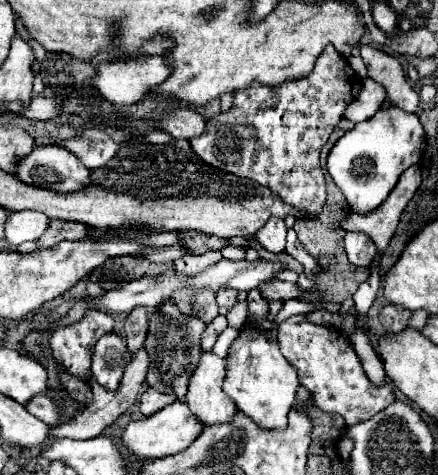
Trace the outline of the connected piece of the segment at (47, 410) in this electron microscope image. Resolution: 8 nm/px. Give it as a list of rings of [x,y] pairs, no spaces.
[[[36,394],[36,396],[32,396],[32,398],[24,404],[24,408],[26,408],[32,416],[36,416],[38,420],[42,420],[42,422],[48,424],[48,426],[60,424],[60,408],[58,408],[46,394]]]

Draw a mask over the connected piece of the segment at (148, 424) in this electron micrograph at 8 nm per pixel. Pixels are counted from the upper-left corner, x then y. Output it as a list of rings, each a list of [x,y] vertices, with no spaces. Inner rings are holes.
[[[174,402],[166,408],[162,408],[160,412],[152,414],[150,418],[130,422],[122,436],[122,442],[130,450],[130,454],[144,456],[144,458],[164,458],[164,456],[172,456],[172,454],[184,450],[186,446],[190,446],[192,440],[196,440],[202,430],[204,430],[204,424],[190,412],[188,404]]]

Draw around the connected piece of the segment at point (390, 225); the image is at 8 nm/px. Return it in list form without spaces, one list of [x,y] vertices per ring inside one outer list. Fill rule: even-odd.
[[[412,166],[400,176],[396,188],[390,192],[388,200],[384,200],[384,204],[380,208],[372,210],[370,214],[364,214],[364,216],[350,214],[346,220],[340,222],[340,228],[368,234],[374,240],[378,254],[382,256],[390,244],[390,238],[396,232],[404,206],[410,202],[410,198],[414,196],[418,186],[420,186],[420,168]]]

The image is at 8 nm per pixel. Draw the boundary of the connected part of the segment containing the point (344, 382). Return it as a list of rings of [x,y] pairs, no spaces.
[[[292,316],[278,324],[276,338],[284,358],[298,370],[300,384],[312,392],[314,404],[324,412],[340,414],[348,426],[372,418],[394,402],[392,384],[376,388],[368,380],[344,332],[314,324],[306,316]]]

